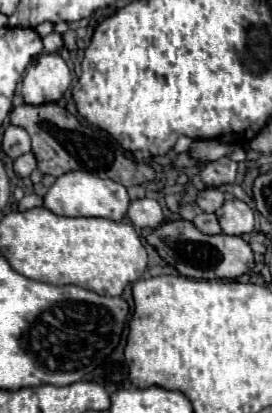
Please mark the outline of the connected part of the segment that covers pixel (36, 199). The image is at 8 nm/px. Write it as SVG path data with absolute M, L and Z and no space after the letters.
M31 193L31 195L25 195L25 197L19 201L19 211L33 209L33 207L39 207L39 205L43 205L43 197L39 197L37 193Z

